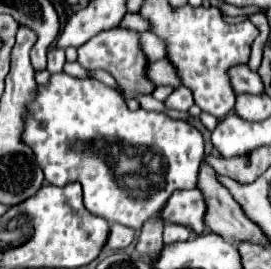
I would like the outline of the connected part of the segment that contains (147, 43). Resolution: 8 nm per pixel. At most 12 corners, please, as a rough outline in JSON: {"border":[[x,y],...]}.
{"border":[[141,34],[141,50],[149,64],[165,58],[165,42]]}

